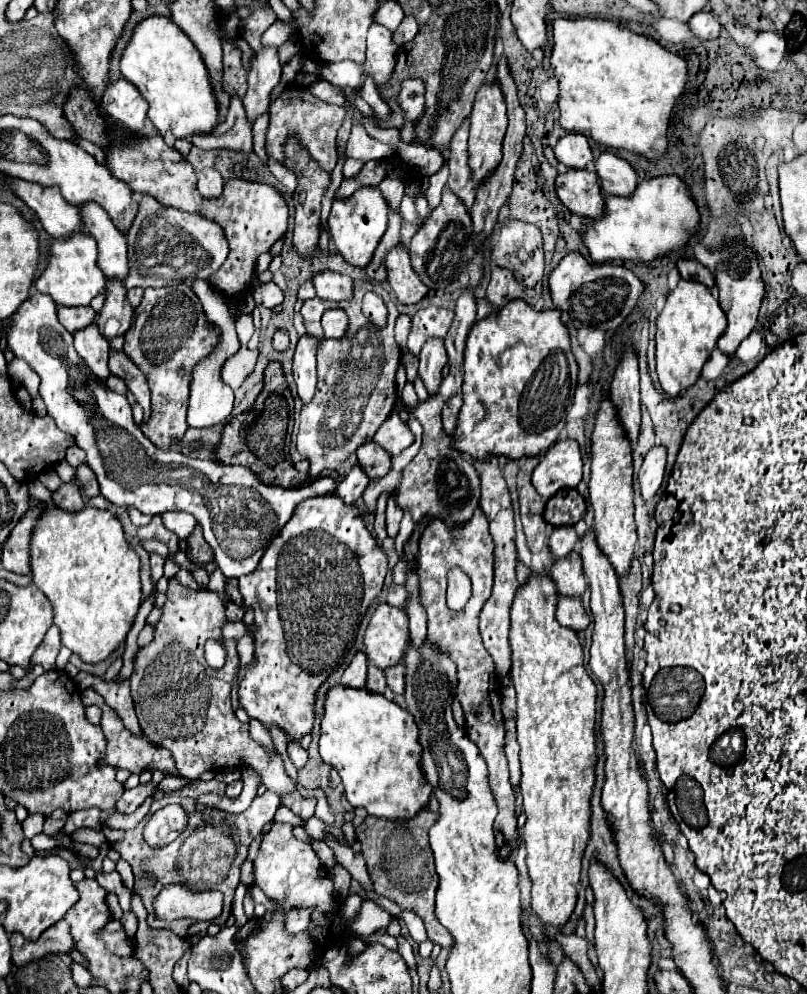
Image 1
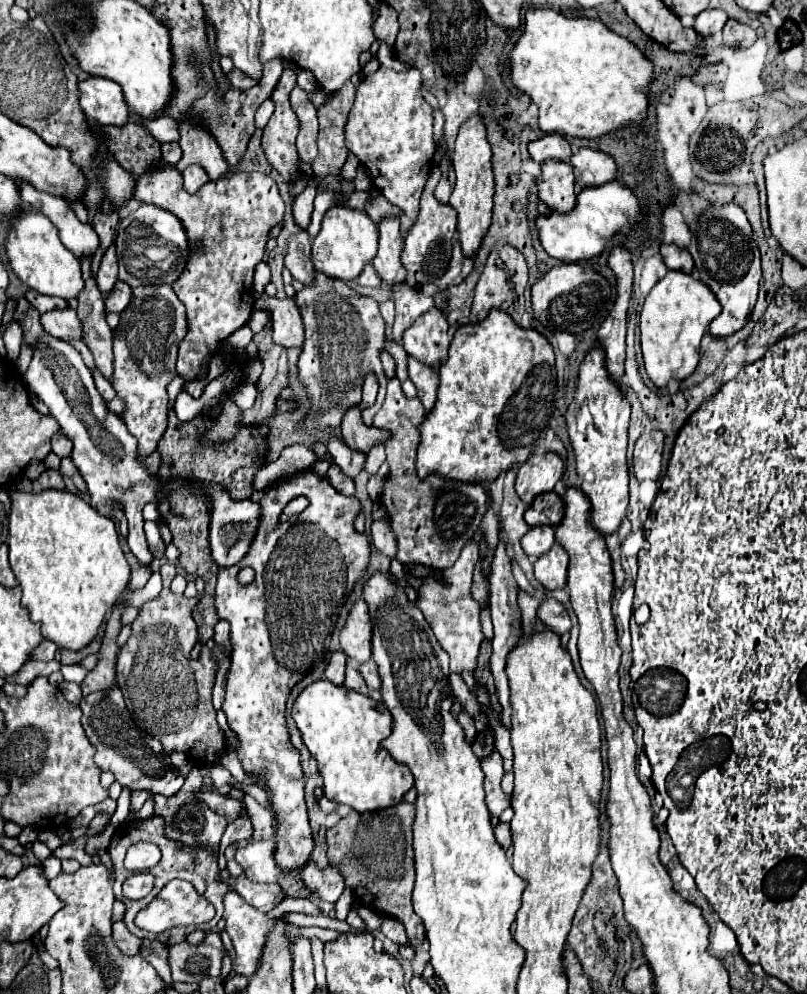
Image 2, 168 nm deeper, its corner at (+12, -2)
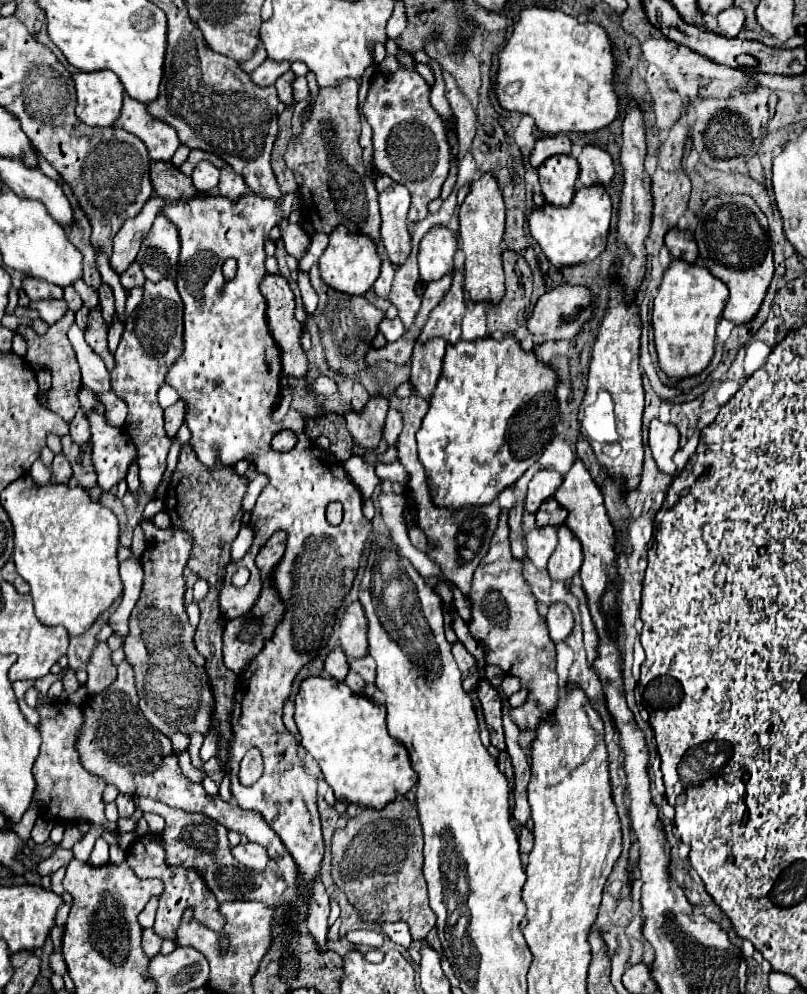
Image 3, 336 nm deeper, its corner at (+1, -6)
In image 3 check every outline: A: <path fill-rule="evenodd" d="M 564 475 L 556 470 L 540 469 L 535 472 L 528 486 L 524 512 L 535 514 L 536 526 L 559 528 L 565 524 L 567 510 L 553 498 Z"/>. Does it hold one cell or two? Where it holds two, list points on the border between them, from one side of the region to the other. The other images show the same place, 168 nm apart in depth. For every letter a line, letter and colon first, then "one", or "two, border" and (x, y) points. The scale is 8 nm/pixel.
A: two, border (551, 495), (542, 504), (533, 513)

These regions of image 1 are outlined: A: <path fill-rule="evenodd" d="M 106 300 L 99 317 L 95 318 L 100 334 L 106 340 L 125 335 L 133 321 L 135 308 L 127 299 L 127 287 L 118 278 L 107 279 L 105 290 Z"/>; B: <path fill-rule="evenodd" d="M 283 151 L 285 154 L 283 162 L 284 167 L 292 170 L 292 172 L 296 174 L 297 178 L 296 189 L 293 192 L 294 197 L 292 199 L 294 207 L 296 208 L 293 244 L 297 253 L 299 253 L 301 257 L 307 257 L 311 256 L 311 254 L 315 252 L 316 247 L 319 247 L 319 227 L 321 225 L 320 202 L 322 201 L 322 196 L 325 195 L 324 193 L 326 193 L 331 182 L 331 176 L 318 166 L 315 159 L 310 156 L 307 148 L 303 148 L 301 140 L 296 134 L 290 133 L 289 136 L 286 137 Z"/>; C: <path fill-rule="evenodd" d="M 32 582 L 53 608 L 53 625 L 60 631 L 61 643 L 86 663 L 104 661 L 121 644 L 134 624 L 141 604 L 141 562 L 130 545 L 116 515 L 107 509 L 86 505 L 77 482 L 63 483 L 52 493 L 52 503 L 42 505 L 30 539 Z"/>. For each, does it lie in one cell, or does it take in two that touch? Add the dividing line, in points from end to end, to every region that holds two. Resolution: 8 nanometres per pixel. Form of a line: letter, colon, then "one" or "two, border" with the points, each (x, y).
A: one
B: one
C: two, border (51, 503), (70, 511), (76, 511), (86, 505)

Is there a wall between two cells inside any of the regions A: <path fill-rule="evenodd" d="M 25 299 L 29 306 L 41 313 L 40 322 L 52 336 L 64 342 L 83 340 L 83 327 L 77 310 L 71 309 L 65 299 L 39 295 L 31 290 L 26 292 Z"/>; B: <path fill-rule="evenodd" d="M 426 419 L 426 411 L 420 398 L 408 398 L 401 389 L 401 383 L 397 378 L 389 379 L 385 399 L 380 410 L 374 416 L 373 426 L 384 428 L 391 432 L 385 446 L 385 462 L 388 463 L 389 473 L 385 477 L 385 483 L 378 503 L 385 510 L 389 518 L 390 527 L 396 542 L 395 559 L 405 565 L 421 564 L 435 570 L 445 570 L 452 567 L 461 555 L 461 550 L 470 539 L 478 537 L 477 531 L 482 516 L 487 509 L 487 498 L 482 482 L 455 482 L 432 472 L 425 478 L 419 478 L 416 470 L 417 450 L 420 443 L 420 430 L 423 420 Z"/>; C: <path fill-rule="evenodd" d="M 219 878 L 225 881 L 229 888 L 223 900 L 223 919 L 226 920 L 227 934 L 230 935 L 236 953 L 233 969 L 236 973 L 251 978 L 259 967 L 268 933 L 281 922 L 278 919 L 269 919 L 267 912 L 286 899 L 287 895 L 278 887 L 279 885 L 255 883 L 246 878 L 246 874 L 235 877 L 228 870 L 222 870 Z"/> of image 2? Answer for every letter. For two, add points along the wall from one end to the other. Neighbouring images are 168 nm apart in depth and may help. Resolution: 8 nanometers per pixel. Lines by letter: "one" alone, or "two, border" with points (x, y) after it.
A: two, border (68, 307), (49, 310), (41, 314)
B: one
C: two, border (229, 890), (235, 890), (251, 906), (266, 914)

